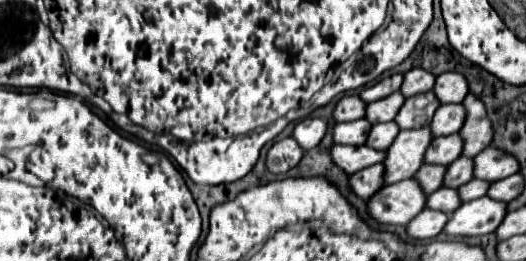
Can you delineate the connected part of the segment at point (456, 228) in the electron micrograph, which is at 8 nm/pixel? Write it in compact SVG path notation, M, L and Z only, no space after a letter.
M483 196L479 200L471 200L471 202L465 202L463 208L457 208L451 216L451 220L447 222L447 228L443 230L445 234L449 236L483 236L483 234L491 234L499 228L499 224L503 222L507 214L507 204L505 202L499 202L499 200L493 200L489 196Z

